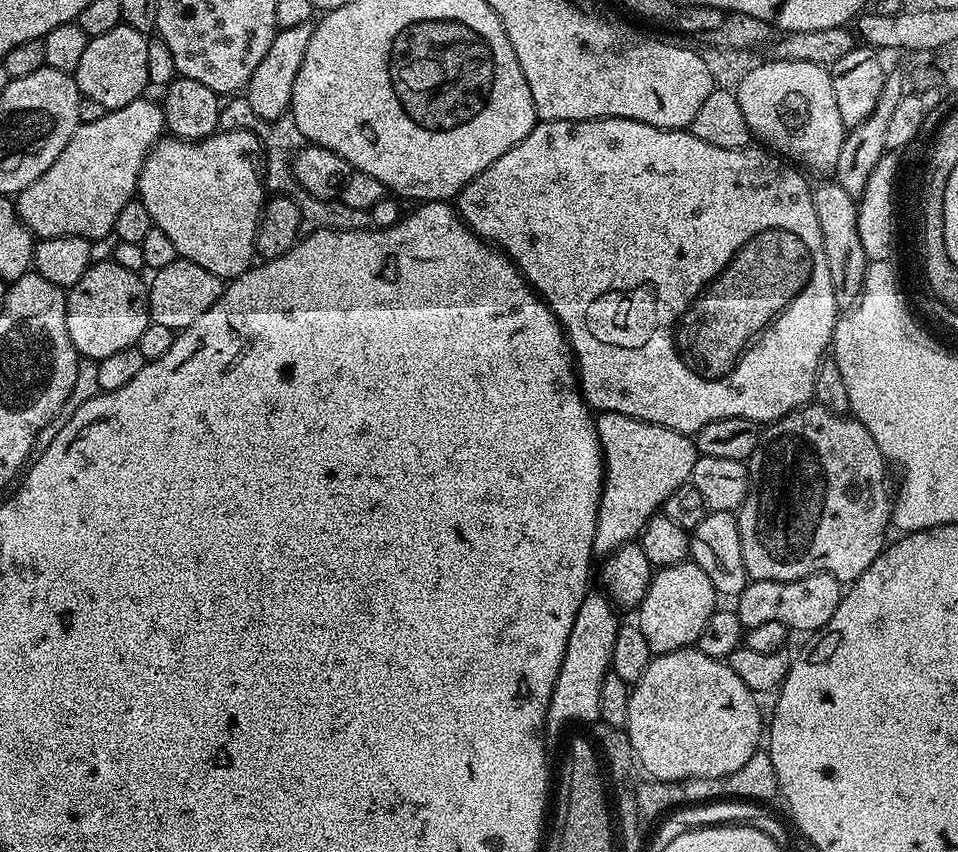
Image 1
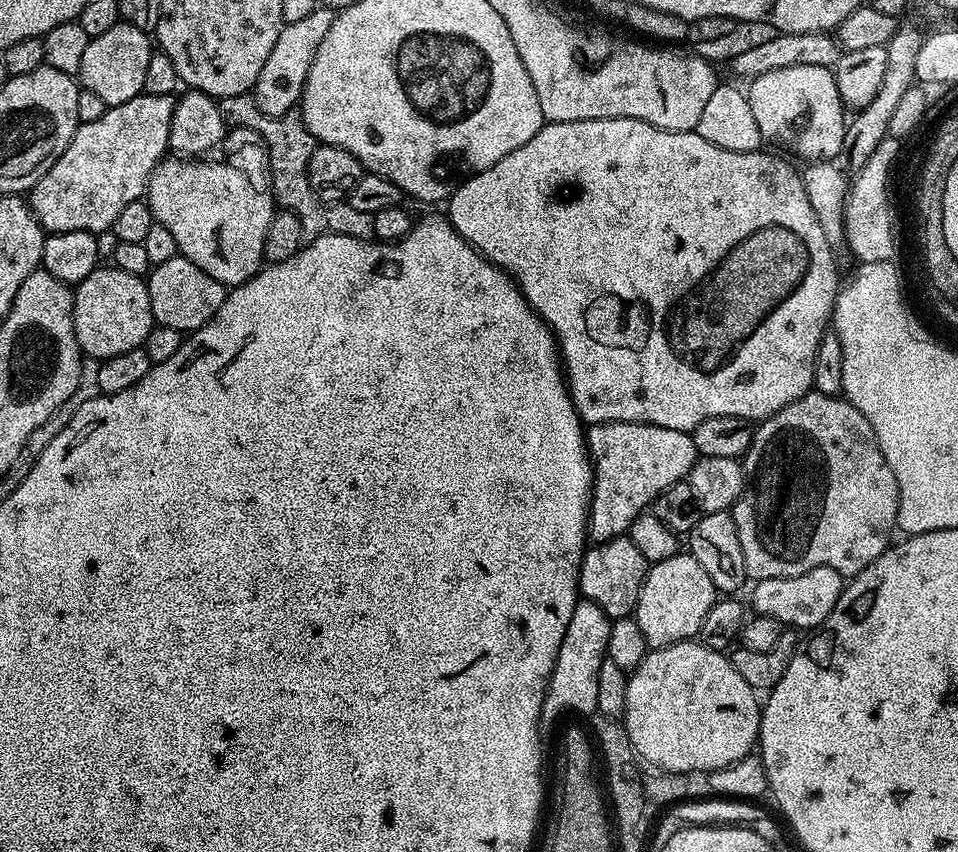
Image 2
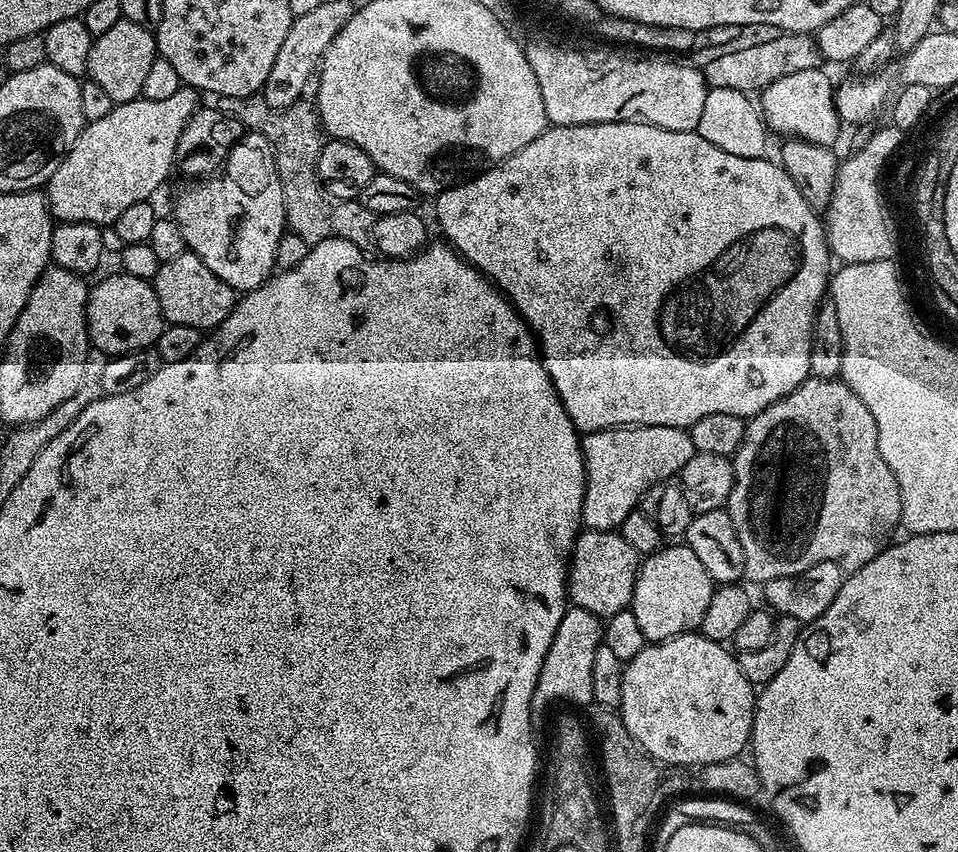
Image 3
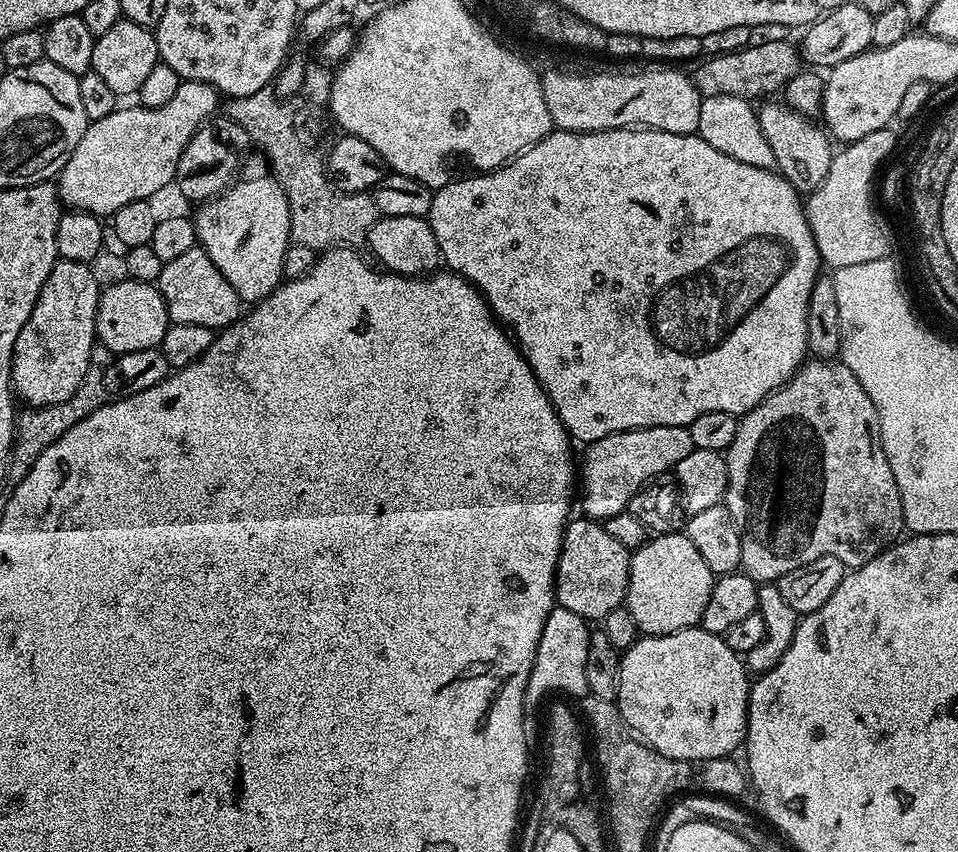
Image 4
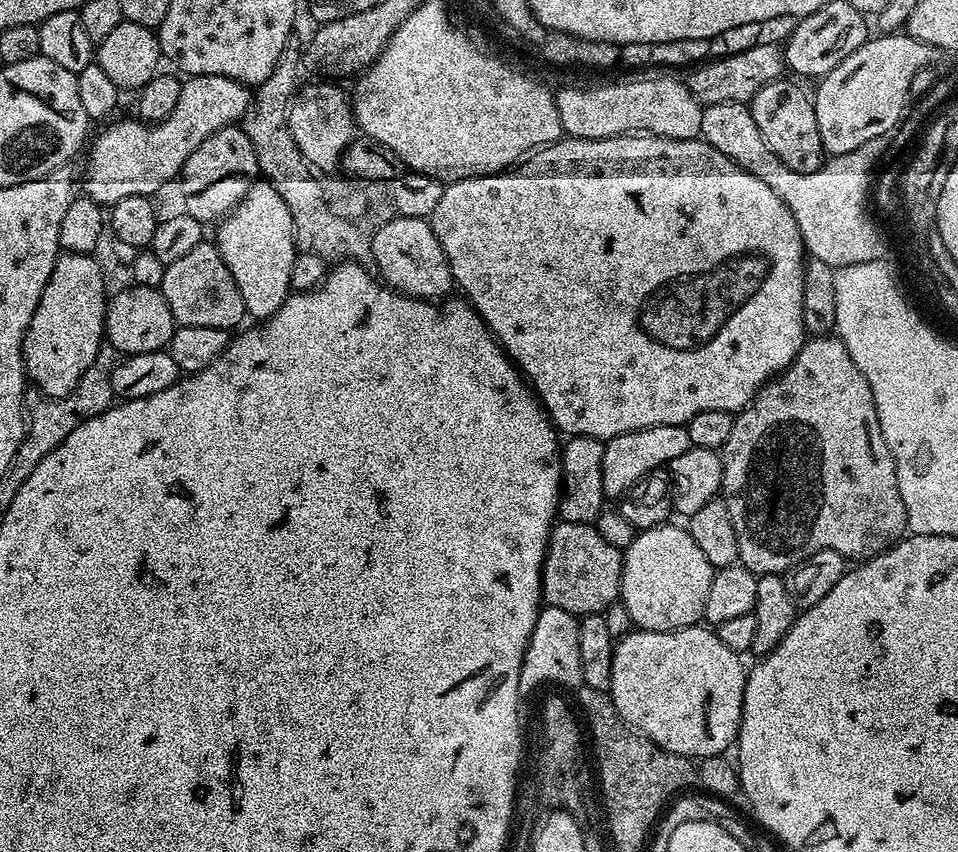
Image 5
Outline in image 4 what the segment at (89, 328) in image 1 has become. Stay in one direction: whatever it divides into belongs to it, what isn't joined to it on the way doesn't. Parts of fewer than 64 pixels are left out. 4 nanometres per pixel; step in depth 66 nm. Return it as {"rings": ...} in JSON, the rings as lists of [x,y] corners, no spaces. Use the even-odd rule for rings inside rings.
{"rings":[[[126,279],[101,291],[96,315],[96,338],[114,354],[159,348],[169,326],[166,302],[156,284]]]}

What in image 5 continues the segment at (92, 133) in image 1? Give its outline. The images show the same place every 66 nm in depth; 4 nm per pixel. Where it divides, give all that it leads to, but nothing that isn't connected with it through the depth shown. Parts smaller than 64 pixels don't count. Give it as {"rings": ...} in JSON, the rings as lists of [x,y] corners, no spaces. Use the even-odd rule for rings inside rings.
{"rings":[[[189,76],[181,83],[178,103],[165,120],[157,120],[155,123],[145,122],[139,118],[133,120],[120,120],[117,124],[109,123],[105,132],[100,132],[91,141],[92,157],[88,160],[88,181],[85,182],[83,191],[94,202],[102,206],[111,206],[122,198],[134,198],[146,196],[152,198],[164,183],[175,181],[184,164],[220,128],[231,128],[237,122],[245,119],[254,96],[249,85],[231,80],[225,76]]]}

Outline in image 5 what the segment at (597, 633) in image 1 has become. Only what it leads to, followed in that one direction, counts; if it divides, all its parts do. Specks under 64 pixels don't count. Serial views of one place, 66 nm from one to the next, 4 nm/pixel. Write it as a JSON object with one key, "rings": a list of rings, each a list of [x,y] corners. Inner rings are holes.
{"rings":[[[549,606],[541,607],[528,639],[528,648],[524,651],[524,661],[520,670],[521,693],[528,694],[528,692],[534,691],[539,684],[561,684],[562,687],[573,688],[573,690],[579,689],[584,684],[584,679],[582,678],[582,658],[578,658],[579,625],[579,619],[567,613],[566,610]]]}

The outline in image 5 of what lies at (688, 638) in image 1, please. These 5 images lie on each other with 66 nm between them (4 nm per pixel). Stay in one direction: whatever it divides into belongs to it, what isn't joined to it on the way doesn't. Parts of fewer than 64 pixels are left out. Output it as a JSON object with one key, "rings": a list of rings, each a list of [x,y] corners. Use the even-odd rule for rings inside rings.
{"rings":[[[665,522],[656,528],[637,531],[630,546],[623,549],[622,553],[619,599],[637,629],[645,632],[673,632],[679,628],[699,625],[704,620],[706,594],[710,590],[714,569],[706,554],[702,554],[698,542],[694,542],[694,538],[688,533],[687,527],[675,528],[672,522]]]}

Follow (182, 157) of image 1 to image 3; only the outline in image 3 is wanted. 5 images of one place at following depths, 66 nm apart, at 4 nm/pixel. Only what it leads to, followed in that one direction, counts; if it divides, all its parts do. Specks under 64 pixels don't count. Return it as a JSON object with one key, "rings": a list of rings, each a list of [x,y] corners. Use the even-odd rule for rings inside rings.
{"rings":[[[245,131],[240,141],[232,147],[227,163],[232,164],[236,171],[236,180],[221,174],[193,179],[189,188],[175,193],[174,219],[178,230],[182,230],[185,249],[202,258],[206,267],[214,270],[214,274],[218,274],[218,278],[222,278],[222,282],[226,282],[226,286],[230,286],[233,292],[243,294],[261,288],[276,268],[278,242],[286,231],[282,182],[278,182],[278,170],[270,142],[262,138],[262,134]]]}

